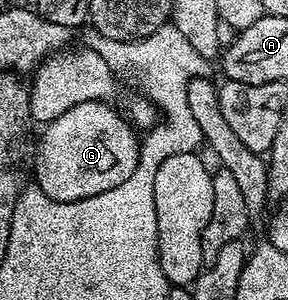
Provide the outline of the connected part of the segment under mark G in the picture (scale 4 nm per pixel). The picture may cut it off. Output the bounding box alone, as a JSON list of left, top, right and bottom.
[34,101,140,203]

